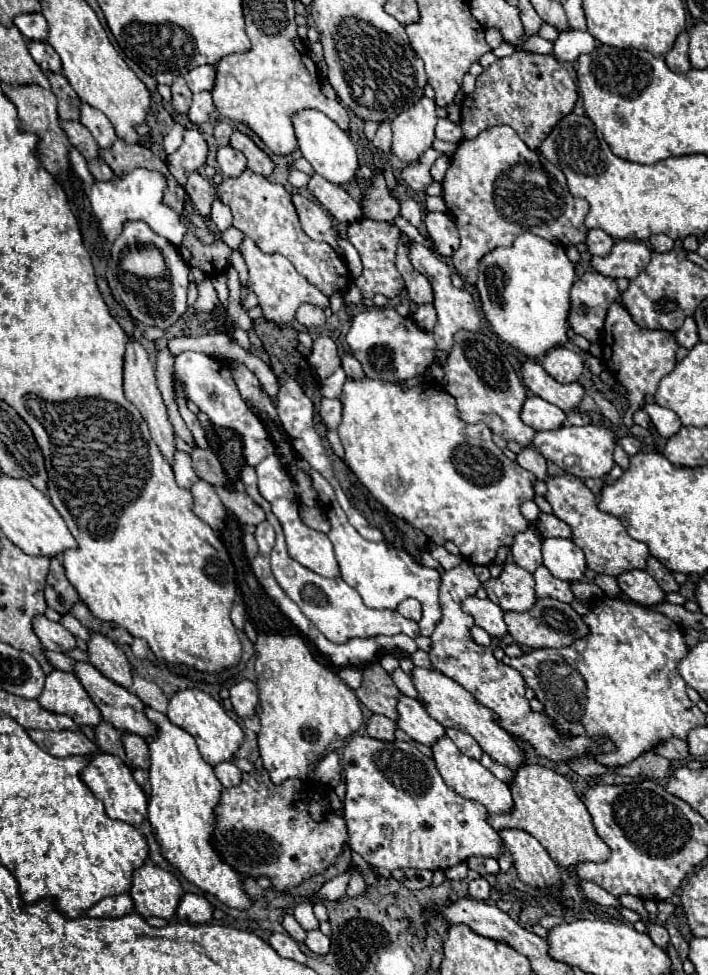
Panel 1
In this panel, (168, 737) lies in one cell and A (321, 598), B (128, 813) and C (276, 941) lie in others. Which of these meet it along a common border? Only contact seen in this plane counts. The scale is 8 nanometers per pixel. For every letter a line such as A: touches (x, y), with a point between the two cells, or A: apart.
A: apart
B: touches (146, 808)
C: apart

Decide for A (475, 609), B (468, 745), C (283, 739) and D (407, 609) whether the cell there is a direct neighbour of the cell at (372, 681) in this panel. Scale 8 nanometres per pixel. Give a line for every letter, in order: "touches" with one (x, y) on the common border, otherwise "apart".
A: apart
B: apart
C: touches (357, 697)
D: apart

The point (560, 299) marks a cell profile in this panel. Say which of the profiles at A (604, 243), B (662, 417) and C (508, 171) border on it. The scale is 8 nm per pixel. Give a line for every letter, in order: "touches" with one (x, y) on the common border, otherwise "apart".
A: apart
B: apart
C: touches (511, 245)

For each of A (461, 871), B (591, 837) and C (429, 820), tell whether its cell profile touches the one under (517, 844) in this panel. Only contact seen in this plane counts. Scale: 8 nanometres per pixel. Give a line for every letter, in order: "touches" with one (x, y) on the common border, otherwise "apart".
A: apart
B: touches (538, 841)
C: touches (502, 841)

